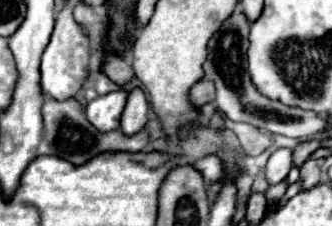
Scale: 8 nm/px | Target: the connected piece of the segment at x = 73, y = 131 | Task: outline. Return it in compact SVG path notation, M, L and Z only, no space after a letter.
M44 99L42 115L44 115L44 139L46 139L46 143L50 143L52 155L58 155L58 157L62 157L74 165L82 165L82 163L90 161L92 157L96 157L104 151L136 153L136 151L146 149L146 145L150 143L150 133L146 129L132 135L132 137L124 137L120 129L110 131L106 135L98 135L98 131L94 131L94 127L90 127L90 123L86 123L84 109L74 99L66 99L62 103L58 103L54 99Z

